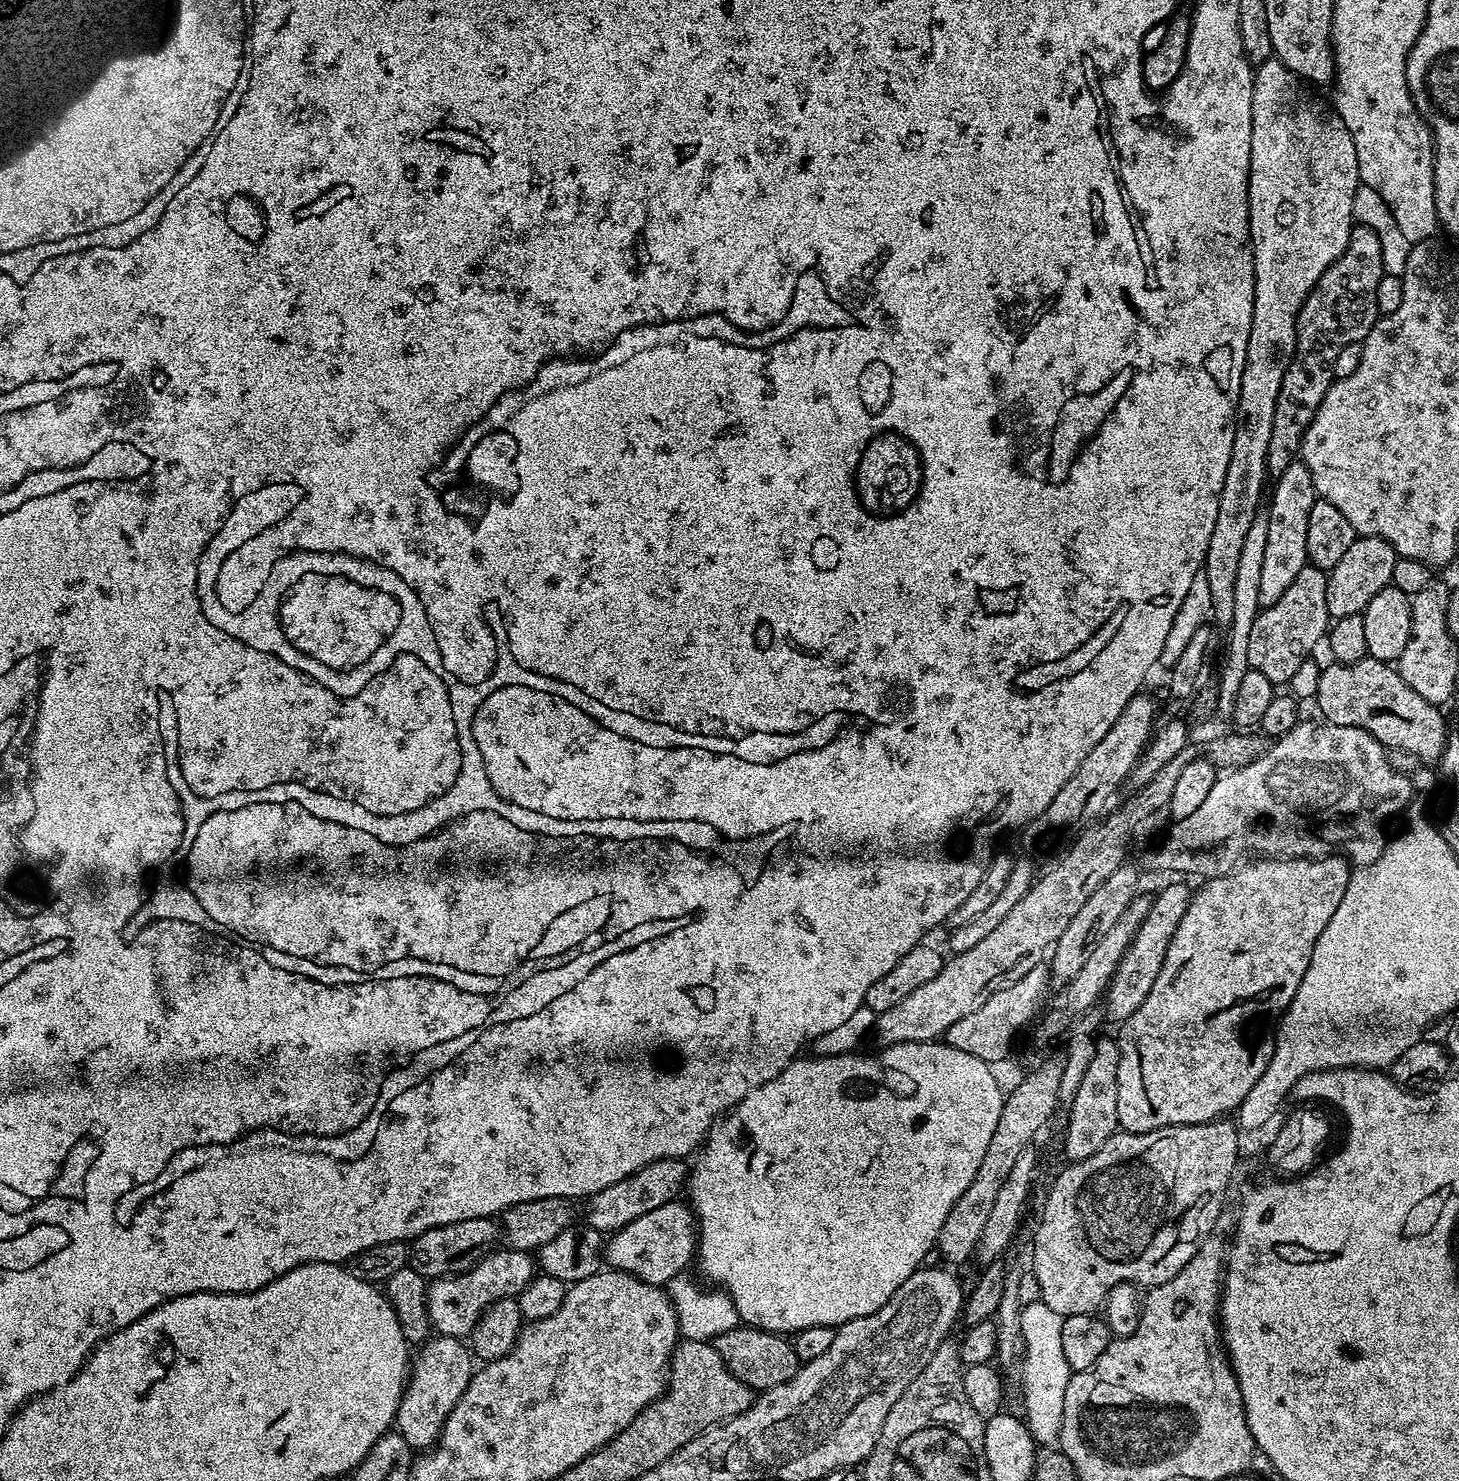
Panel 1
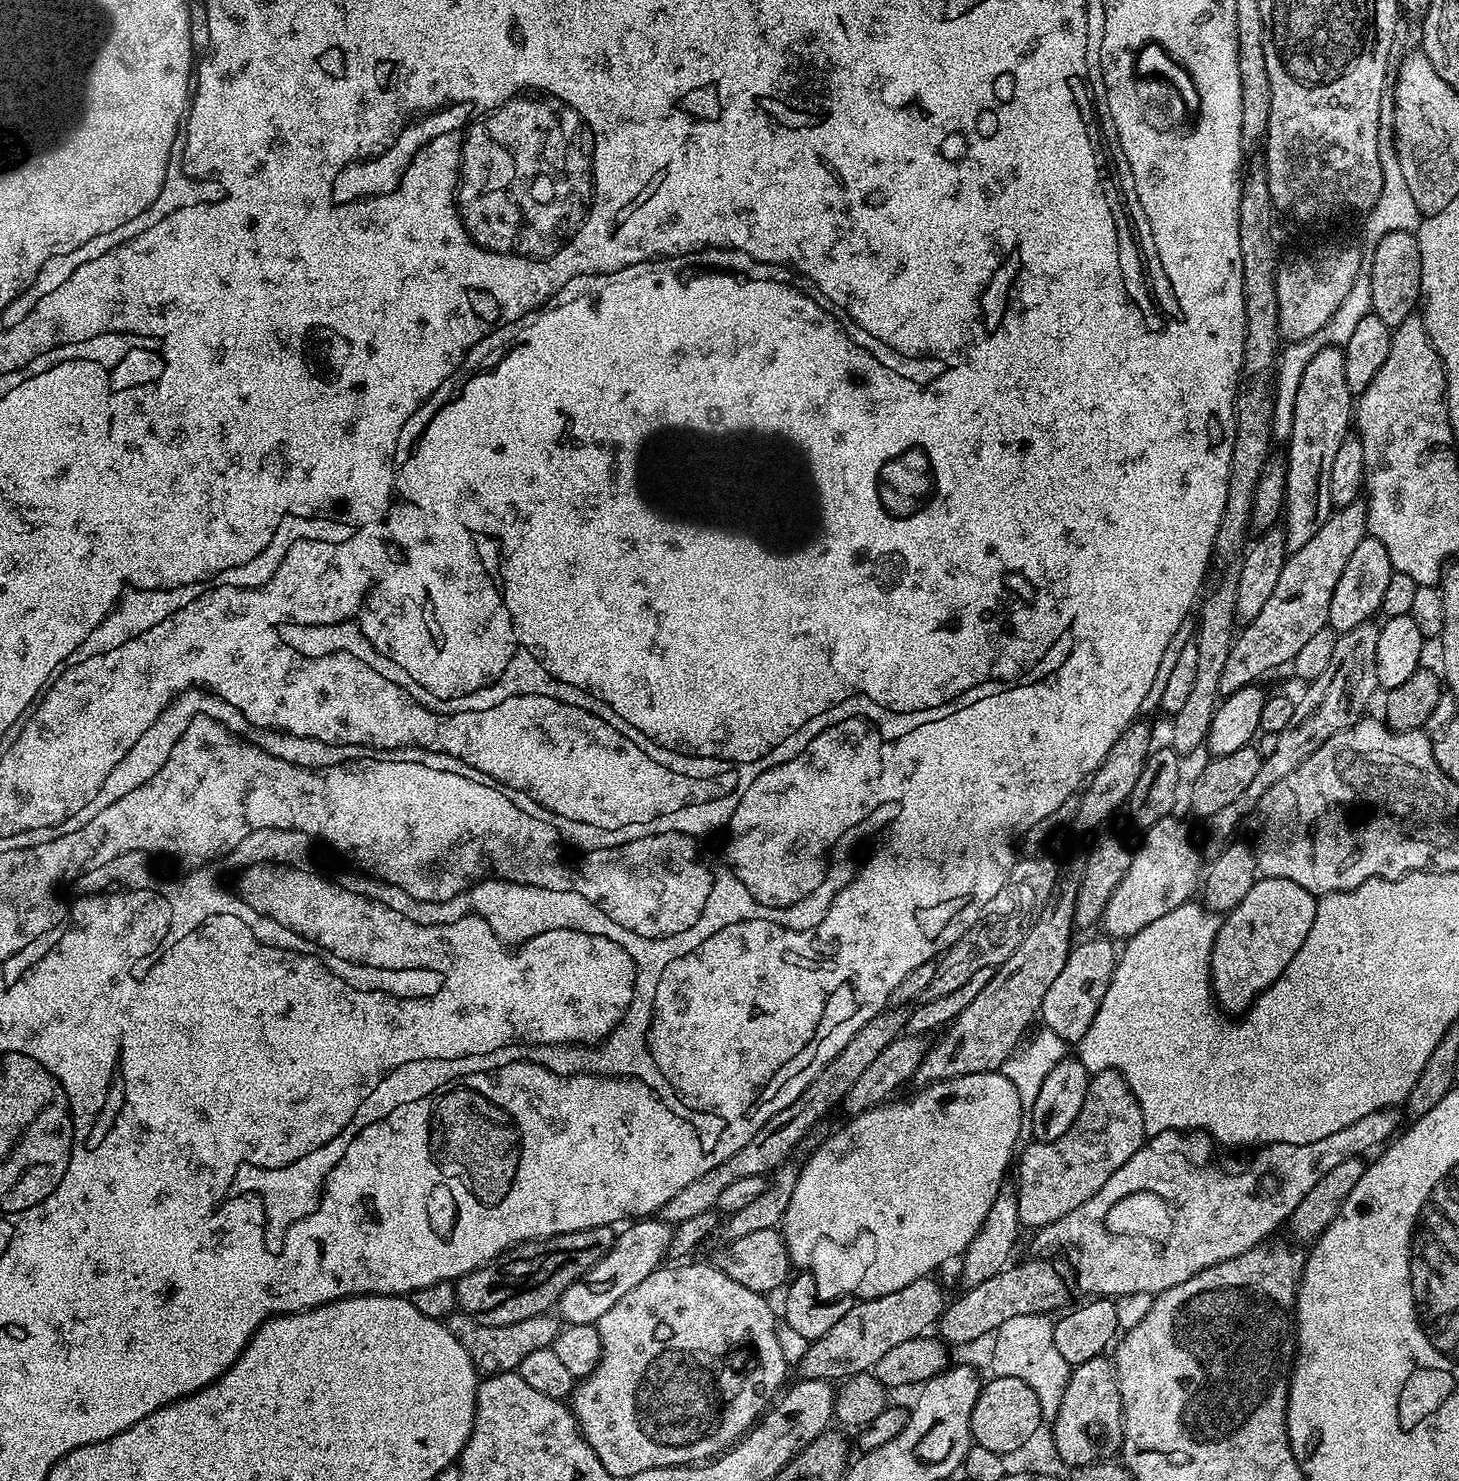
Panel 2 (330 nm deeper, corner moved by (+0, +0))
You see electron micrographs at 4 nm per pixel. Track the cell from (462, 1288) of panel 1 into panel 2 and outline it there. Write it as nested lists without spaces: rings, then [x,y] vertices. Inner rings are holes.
[[[640,1218],[629,1223],[623,1233],[617,1235],[614,1246],[588,1271],[581,1280],[574,1281],[562,1294],[558,1305],[558,1316],[565,1325],[596,1324],[618,1302],[643,1282],[650,1278],[656,1268],[665,1263],[668,1247],[672,1244],[673,1225],[659,1218]]]

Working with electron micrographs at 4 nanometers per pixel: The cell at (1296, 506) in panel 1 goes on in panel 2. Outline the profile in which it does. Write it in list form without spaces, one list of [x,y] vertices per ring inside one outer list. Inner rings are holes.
[[[1343,347],[1323,348],[1314,354],[1303,371],[1298,396],[1294,405],[1293,432],[1286,449],[1286,490],[1282,527],[1284,549],[1294,553],[1302,550],[1318,530],[1322,522],[1330,518],[1334,505],[1330,498],[1330,470],[1334,467],[1334,454],[1338,446],[1350,435],[1354,424],[1354,393],[1346,386],[1346,362]]]

